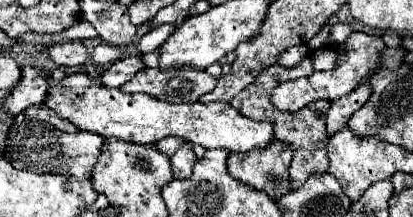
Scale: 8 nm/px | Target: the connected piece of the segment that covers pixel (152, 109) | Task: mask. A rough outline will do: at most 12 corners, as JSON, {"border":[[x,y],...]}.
{"border":[[84,73],[50,81],[46,105],[128,143],[180,137],[266,149],[274,125],[230,103],[170,105]]}

